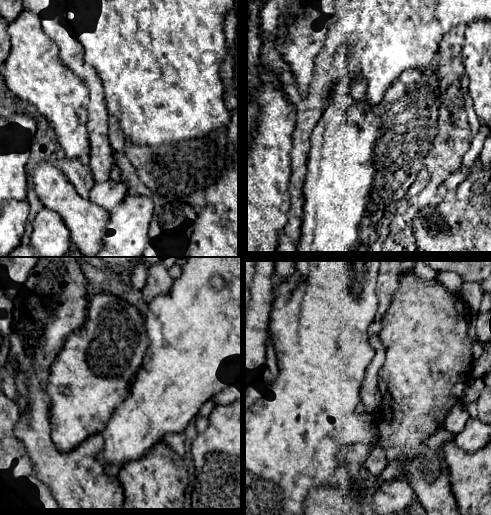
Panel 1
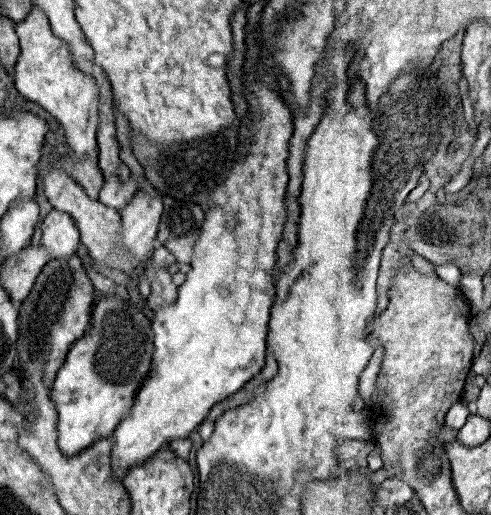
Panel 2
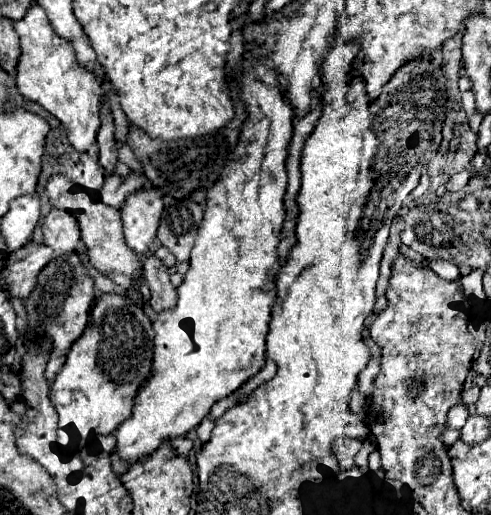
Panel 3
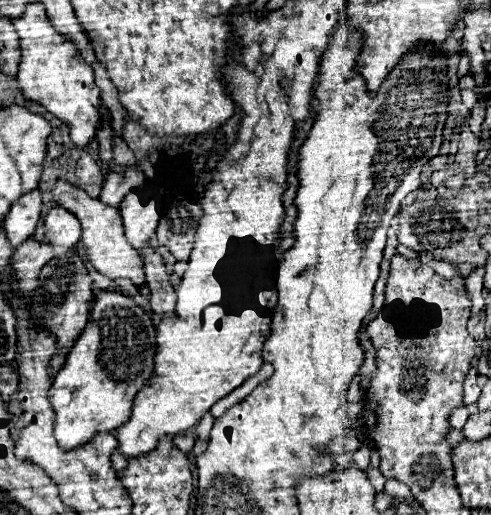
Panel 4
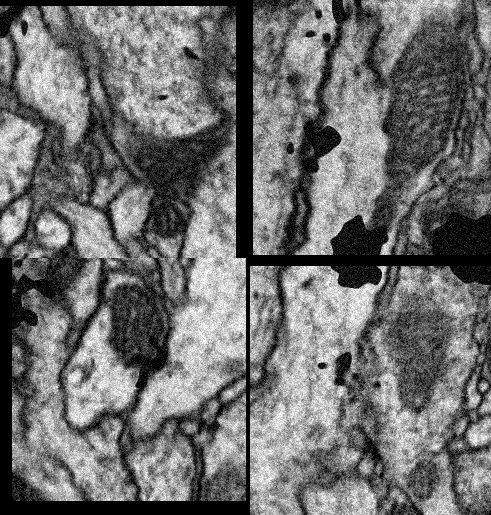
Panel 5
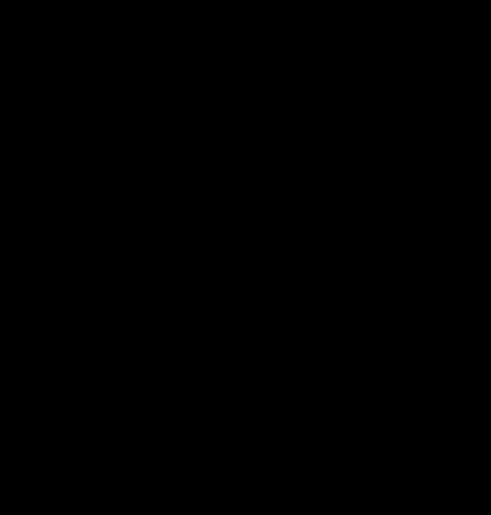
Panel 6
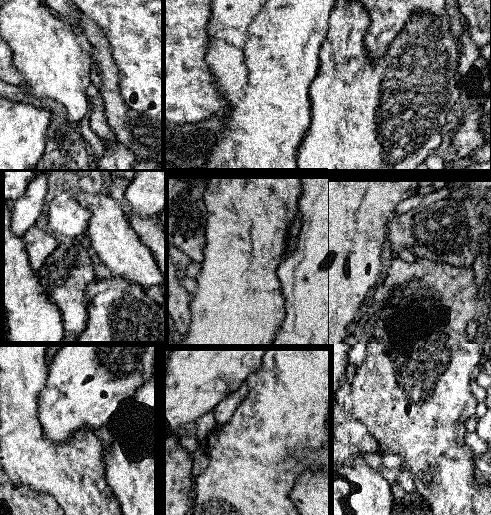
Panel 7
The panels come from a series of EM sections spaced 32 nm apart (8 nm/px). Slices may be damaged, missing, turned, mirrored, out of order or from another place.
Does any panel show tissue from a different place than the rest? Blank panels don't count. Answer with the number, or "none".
none

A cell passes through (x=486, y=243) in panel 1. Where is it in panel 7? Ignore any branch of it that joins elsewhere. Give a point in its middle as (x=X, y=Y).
(x=449, y=231)

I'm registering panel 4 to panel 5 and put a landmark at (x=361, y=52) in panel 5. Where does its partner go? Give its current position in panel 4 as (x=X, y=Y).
(x=350, y=58)

